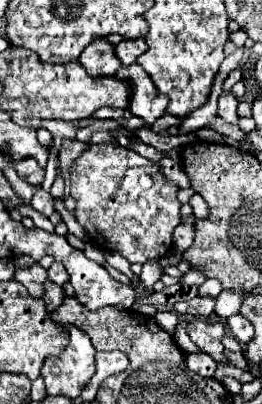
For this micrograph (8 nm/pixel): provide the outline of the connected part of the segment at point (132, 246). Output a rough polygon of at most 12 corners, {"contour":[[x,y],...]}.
{"contour":[[117,142],[69,168],[77,220],[129,262],[173,248],[179,186]]}

